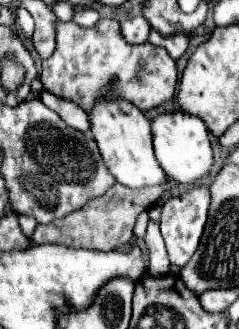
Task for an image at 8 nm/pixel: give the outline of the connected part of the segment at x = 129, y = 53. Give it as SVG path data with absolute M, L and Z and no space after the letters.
M102 18L92 28L82 28L73 21L58 21L56 50L42 62L40 82L48 92L74 102L84 112L88 112L100 96L128 100L146 112L174 98L178 72L176 62L164 48L152 46L150 42L142 46L128 44L120 34L119 22L114 19Z

